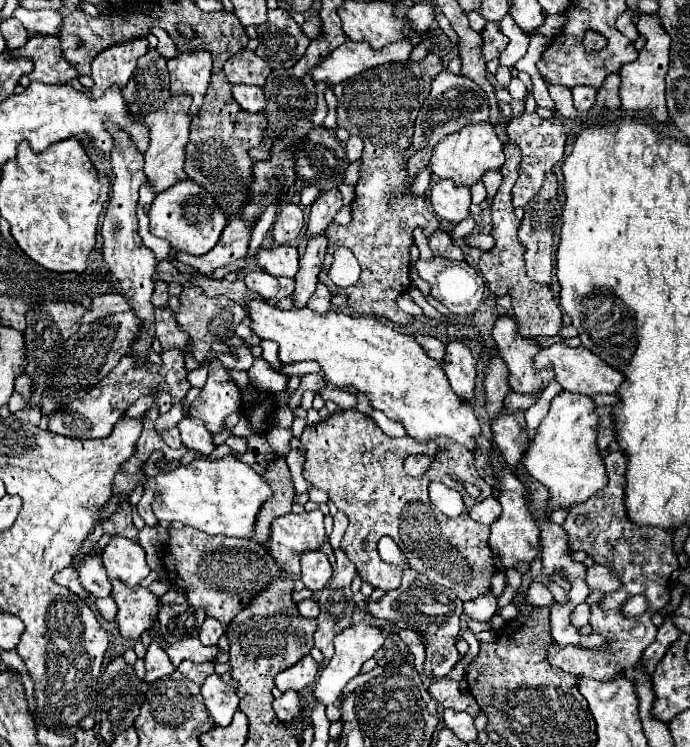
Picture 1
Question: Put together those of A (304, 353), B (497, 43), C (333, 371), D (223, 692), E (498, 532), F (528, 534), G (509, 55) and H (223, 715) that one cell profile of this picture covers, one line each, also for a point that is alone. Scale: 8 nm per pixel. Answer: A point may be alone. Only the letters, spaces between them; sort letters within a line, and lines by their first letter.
A C
B
D H
E F
G

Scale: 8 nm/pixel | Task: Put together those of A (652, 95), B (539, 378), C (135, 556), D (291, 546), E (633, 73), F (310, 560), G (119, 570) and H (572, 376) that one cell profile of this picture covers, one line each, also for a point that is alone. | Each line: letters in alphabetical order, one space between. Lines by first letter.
A E
B
C G
D
F
H

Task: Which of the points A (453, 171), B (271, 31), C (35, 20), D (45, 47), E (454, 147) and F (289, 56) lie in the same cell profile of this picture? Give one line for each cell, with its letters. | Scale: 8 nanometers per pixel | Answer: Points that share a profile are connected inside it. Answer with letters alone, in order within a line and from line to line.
A E
B F
C
D

